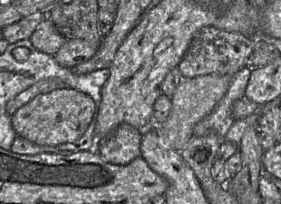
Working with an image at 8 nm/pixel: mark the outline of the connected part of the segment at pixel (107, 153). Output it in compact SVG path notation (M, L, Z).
M121 124L105 138L96 142L94 149L103 160L115 165L127 165L141 156L142 131Z

